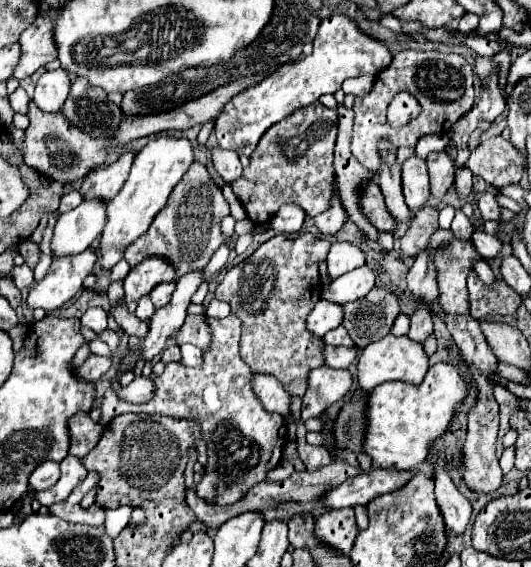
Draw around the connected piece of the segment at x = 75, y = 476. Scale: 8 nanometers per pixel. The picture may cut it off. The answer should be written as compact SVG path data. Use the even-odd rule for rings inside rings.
M67 455L61 461L61 479L45 491L39 491L35 497L41 505L51 507L53 503L59 503L63 499L69 497L69 493L83 481L83 477L87 477L87 469L83 469L83 463L71 455Z

